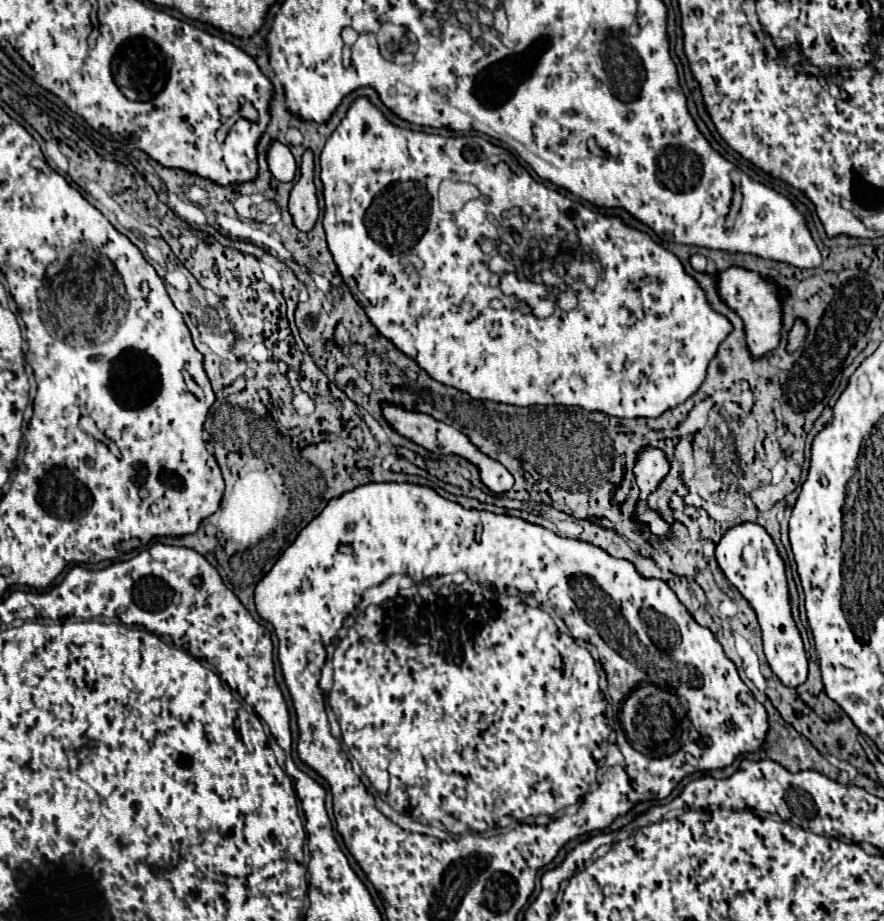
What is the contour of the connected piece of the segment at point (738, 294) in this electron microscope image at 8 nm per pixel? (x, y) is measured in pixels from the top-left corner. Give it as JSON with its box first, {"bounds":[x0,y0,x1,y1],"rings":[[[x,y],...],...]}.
{"bounds":[719,268,781,358],"rings":[[[729,268],[723,274],[719,274],[719,294],[743,318],[747,330],[747,346],[755,358],[759,358],[759,354],[765,354],[767,350],[773,350],[779,344],[781,294],[775,288],[775,284],[761,280],[757,272],[749,272],[743,268]]]}

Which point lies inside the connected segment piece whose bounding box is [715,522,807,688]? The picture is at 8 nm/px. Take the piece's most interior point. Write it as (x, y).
(747, 556)

